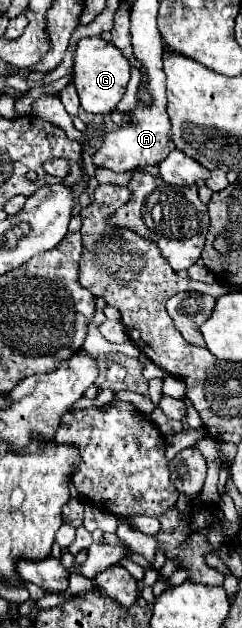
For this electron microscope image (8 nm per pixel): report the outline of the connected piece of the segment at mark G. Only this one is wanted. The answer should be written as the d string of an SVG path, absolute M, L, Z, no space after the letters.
M87 36L81 38L77 44L73 72L75 72L73 84L77 86L83 110L91 114L109 114L115 110L115 106L127 92L127 82L131 78L131 64L121 54L121 50L115 48L109 40L101 36Z

